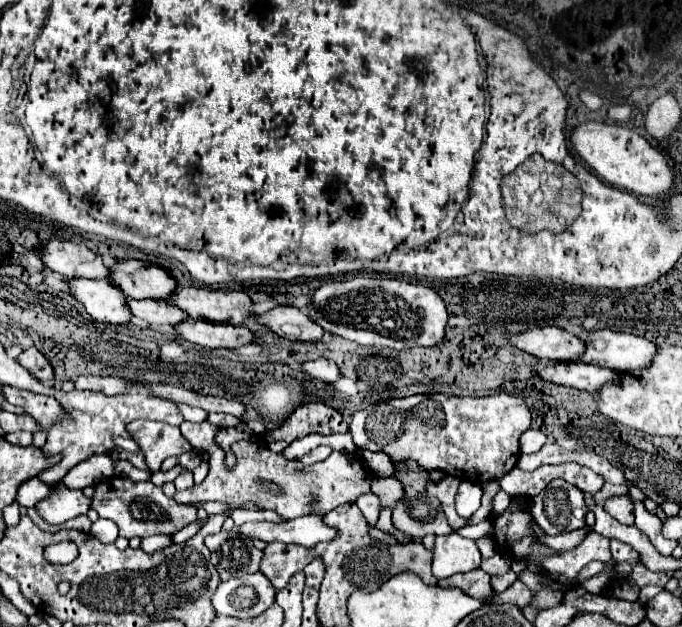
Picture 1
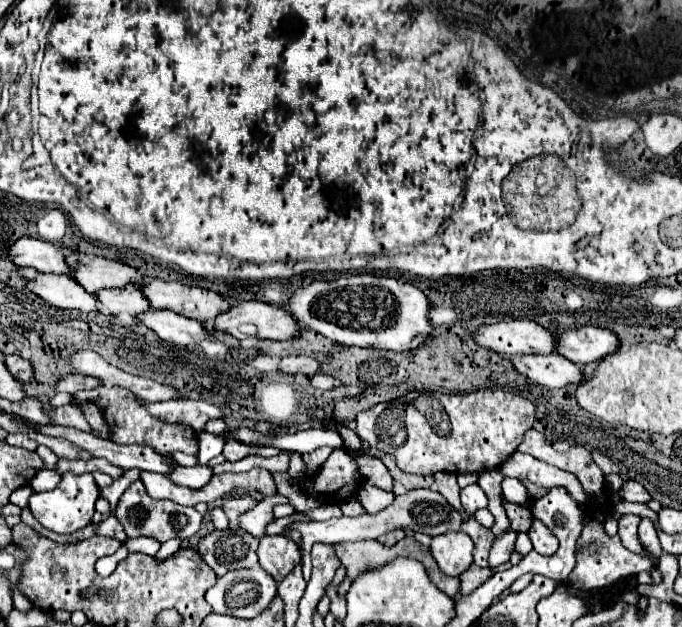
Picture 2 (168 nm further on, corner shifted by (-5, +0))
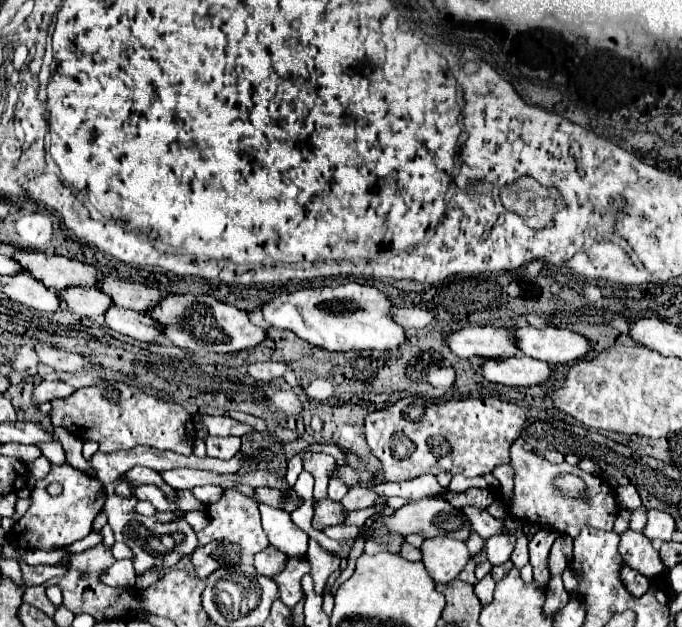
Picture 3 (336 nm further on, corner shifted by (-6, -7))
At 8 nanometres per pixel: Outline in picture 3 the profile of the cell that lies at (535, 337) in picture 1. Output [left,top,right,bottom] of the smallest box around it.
[445,326,521,358]

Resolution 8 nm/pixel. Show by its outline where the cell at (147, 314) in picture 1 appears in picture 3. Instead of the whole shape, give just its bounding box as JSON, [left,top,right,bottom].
[57,286,113,324]

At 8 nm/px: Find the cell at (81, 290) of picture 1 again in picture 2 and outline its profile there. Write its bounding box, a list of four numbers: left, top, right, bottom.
[28,275,98,313]

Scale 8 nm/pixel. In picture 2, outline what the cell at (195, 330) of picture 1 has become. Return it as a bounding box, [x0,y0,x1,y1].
[138,309,214,345]

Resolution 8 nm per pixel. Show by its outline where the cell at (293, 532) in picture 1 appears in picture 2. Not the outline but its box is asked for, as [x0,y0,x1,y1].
[284,489,462,582]

